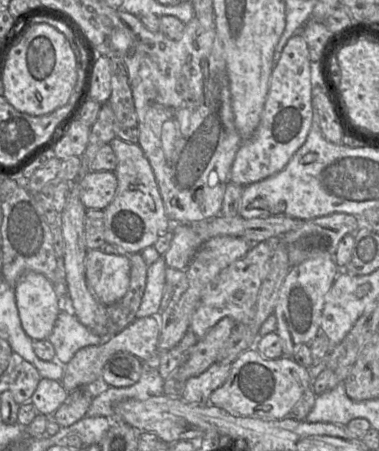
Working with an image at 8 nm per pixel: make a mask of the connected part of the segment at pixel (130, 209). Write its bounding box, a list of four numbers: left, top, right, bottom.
[103,137,172,254]

